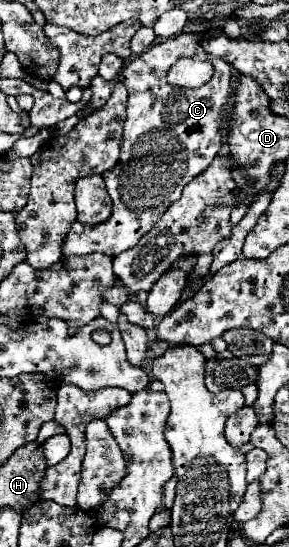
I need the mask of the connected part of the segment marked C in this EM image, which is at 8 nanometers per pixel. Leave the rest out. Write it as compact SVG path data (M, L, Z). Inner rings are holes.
M181 33L153 45L139 57L131 59L121 71L119 81L129 87L121 159L115 169L103 175L109 197L113 199L113 213L109 221L97 227L73 223L65 237L65 257L89 255L95 251L115 257L135 247L139 239L153 229L167 207L181 197L183 187L201 175L217 157L223 145L221 121L225 117L227 101L231 99L232 65L205 53L201 39L203 33ZM188 57L211 61L215 73L207 85L181 91L181 87L167 83L167 71L180 58Z

